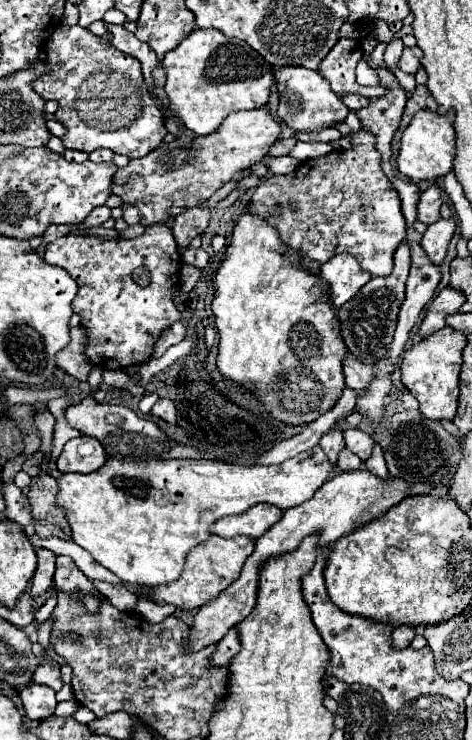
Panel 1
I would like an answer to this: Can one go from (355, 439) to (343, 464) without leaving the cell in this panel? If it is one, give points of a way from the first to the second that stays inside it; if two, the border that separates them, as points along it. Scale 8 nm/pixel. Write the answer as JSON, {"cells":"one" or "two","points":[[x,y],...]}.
{"cells":"two","points":[[345,449],[348,449],[350,452],[356,454],[356,456],[358,456],[358,458],[360,458],[360,460],[362,460],[363,463]]}

